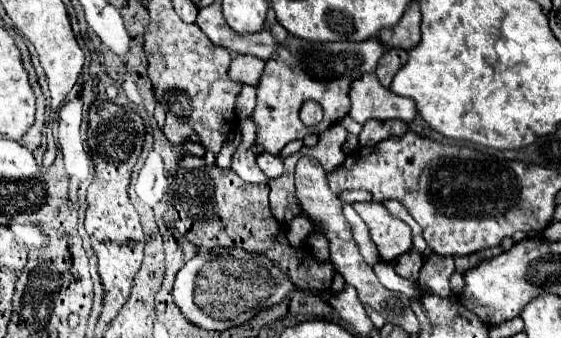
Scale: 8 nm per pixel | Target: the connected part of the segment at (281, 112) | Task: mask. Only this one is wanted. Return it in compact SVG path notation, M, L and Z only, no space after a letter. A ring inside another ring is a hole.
M289 36L279 44L279 52L265 62L263 76L257 86L257 106L251 118L257 124L257 142L263 152L279 154L279 150L293 140L301 140L305 134L321 134L331 124L341 120L349 112L349 84L365 74L373 72L377 60L385 48L377 38L365 42L307 42ZM305 100L317 100L323 106L323 120L319 126L307 128L301 124L299 110Z

